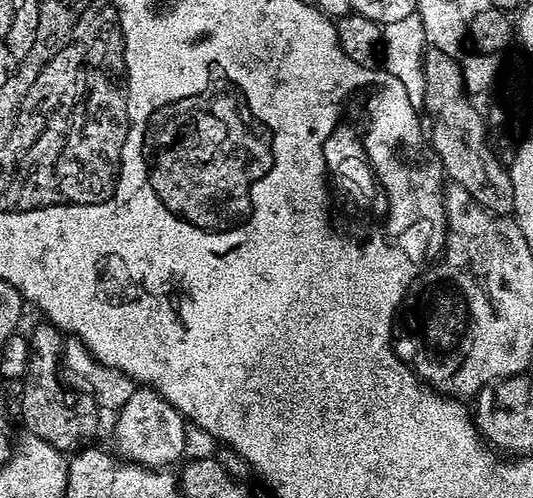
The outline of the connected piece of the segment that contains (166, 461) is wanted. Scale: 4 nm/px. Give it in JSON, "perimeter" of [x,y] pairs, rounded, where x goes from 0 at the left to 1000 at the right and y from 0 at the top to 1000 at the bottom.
{"perimeter":[[[274,775],[255,777],[251,791],[242,799],[242,807],[235,807],[235,815],[223,819],[214,843],[218,900],[214,900],[214,906],[229,922],[248,932],[261,932],[266,940],[308,940],[321,936],[326,924],[338,922],[336,926],[341,926],[345,922],[343,906],[351,900],[353,845],[315,803],[302,799],[302,791],[289,787],[285,779]]]}

